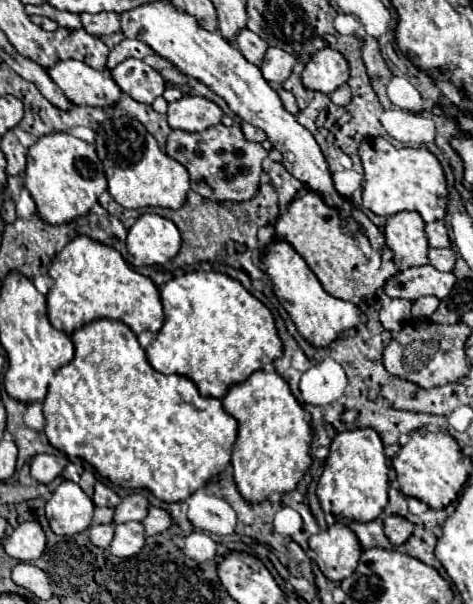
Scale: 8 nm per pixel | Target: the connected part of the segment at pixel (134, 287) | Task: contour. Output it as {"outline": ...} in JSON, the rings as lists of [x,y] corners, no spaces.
{"outline":[[[76,236],[68,242],[54,258],[48,274],[54,278],[54,286],[48,292],[48,318],[56,330],[72,334],[100,318],[120,320],[134,334],[144,330],[158,332],[164,324],[160,292],[154,282],[128,268],[118,250],[94,242],[88,236]]]}

